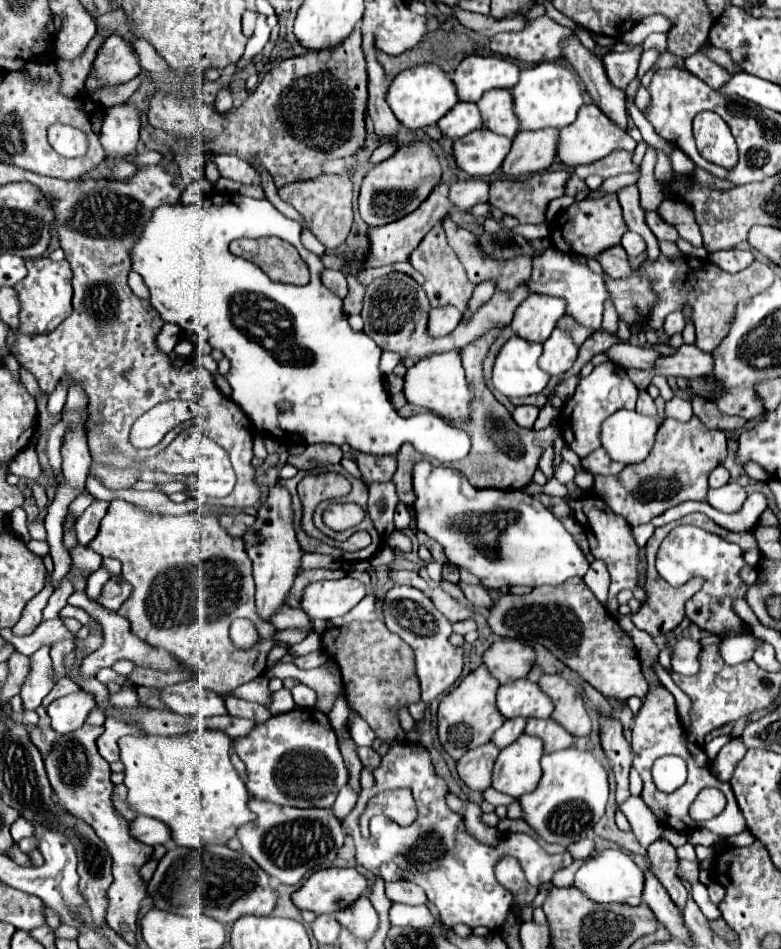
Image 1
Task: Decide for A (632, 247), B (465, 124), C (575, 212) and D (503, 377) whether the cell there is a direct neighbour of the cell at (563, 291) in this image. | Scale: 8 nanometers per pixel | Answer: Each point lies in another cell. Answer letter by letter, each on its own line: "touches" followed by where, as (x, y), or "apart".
A: apart
B: apart
C: touches (561, 250)
D: apart

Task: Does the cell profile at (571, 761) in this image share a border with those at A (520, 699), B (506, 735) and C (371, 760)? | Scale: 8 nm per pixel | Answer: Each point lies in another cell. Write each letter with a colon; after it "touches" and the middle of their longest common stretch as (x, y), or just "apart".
A: apart
B: apart
C: apart

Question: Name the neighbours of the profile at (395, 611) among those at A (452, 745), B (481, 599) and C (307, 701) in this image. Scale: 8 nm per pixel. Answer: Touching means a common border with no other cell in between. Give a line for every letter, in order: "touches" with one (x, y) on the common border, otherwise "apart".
A: touches (447, 692)
B: apart
C: apart

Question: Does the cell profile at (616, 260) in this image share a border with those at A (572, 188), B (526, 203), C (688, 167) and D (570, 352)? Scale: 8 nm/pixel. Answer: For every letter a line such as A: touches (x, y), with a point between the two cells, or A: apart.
A: apart
B: apart
C: apart
D: apart

